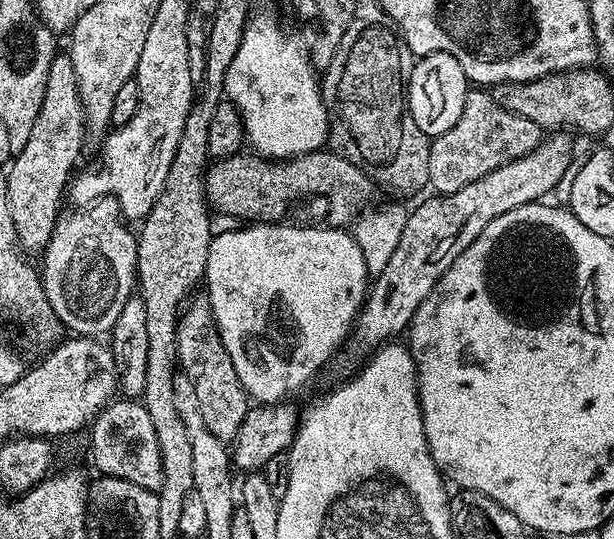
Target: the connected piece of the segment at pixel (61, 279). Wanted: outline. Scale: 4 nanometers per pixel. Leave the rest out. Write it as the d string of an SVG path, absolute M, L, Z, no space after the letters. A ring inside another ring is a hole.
M103 198L81 210L70 211L74 212L59 215L52 238L41 253L42 285L63 329L71 328L78 338L98 338L101 332L109 333L116 318L120 318L120 310L124 310L124 302L135 291L138 242L135 233L125 228L113 199Z

